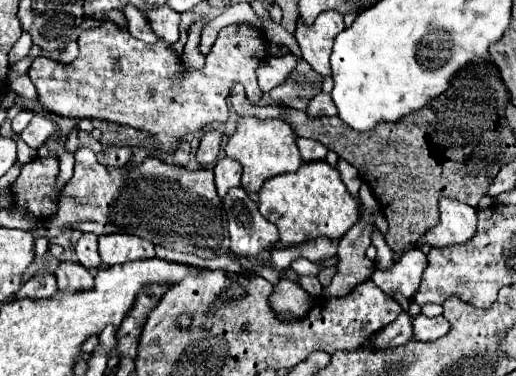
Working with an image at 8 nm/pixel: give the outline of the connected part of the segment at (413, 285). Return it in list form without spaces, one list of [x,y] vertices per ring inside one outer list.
[[[412,247],[396,261],[396,265],[392,269],[388,269],[388,271],[376,269],[376,273],[372,275],[372,281],[390,299],[394,299],[394,293],[402,293],[408,301],[412,301],[420,287],[424,269],[426,269],[426,255],[418,247]]]

